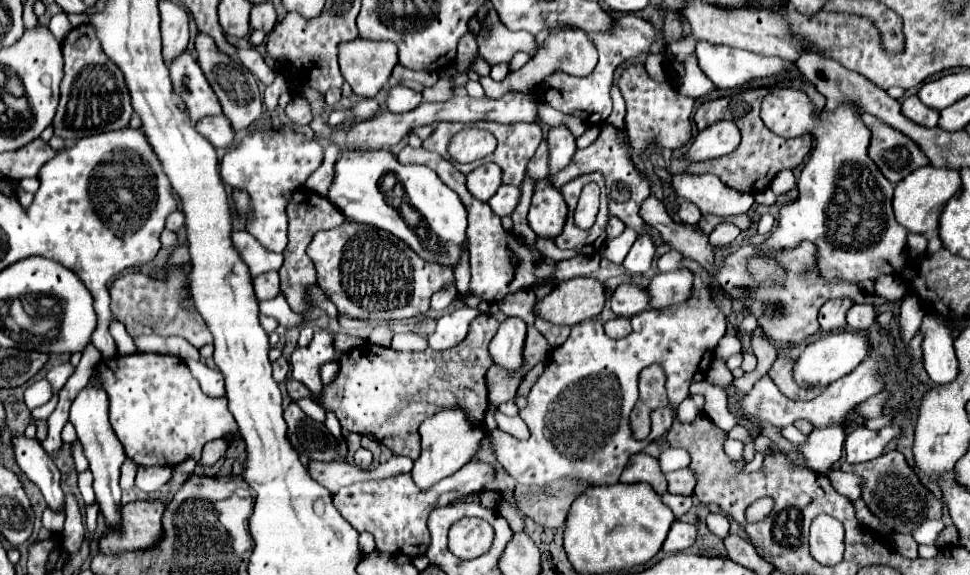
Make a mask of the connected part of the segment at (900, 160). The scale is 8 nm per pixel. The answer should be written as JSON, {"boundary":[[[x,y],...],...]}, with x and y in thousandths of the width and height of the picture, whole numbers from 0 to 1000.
{"boundary":[[[888,197],[888,210],[898,228],[896,273],[919,318],[927,318],[943,294],[958,287],[954,266],[929,228],[908,214],[908,207],[896,197]]]}

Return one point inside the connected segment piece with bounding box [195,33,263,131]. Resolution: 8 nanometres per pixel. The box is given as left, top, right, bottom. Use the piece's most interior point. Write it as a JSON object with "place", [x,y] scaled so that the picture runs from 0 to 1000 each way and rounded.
{"place":[242,151]}

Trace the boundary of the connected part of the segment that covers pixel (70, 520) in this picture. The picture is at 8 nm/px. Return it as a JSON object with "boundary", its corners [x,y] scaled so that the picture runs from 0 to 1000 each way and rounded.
{"boundary":[[[71,857],[67,864],[67,917],[65,917],[65,955],[75,965],[79,962],[79,955],[84,951],[86,937],[88,937],[88,917],[84,906],[84,892],[81,892],[81,878],[77,871],[77,864]]]}

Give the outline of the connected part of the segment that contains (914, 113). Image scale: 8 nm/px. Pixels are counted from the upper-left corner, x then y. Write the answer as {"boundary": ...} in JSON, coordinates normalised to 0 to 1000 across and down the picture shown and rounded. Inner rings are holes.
{"boundary":[[[939,165],[931,176],[931,200],[952,221],[966,221],[968,210],[968,193],[952,183],[945,165]]]}

